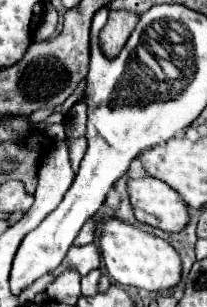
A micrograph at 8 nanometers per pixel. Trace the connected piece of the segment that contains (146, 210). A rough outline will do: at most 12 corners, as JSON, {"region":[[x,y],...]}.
{"region":[[128,179],[138,221],[180,231],[188,205],[160,179]]}

